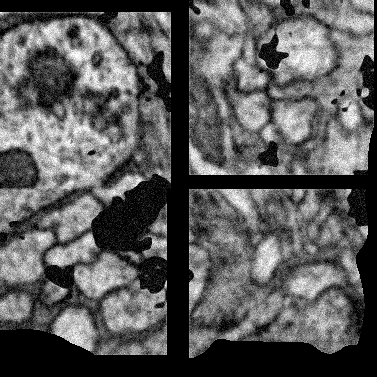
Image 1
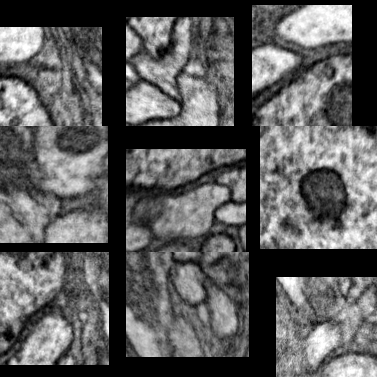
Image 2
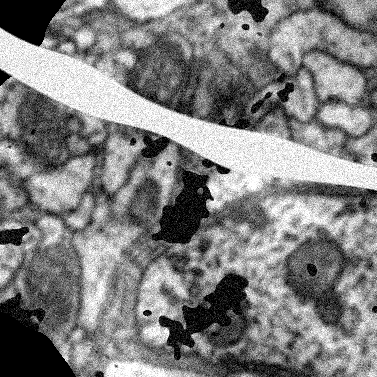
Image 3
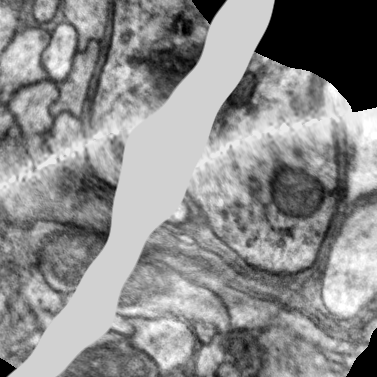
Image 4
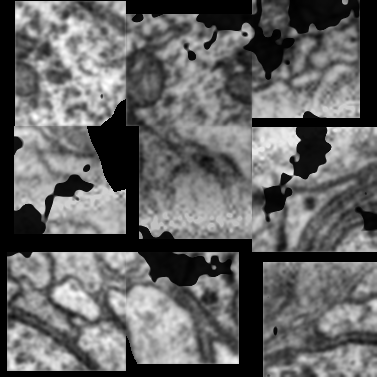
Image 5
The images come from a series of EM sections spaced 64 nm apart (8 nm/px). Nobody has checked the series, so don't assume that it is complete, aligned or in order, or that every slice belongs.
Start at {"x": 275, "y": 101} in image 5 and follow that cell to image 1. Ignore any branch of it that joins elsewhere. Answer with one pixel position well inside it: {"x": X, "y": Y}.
{"x": 298, "y": 49}

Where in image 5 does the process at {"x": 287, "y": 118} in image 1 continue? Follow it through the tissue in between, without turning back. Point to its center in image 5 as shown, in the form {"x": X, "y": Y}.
{"x": 343, "y": 44}

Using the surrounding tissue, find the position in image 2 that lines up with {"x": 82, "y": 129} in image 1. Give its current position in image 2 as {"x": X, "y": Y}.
{"x": 6, "y": 266}

